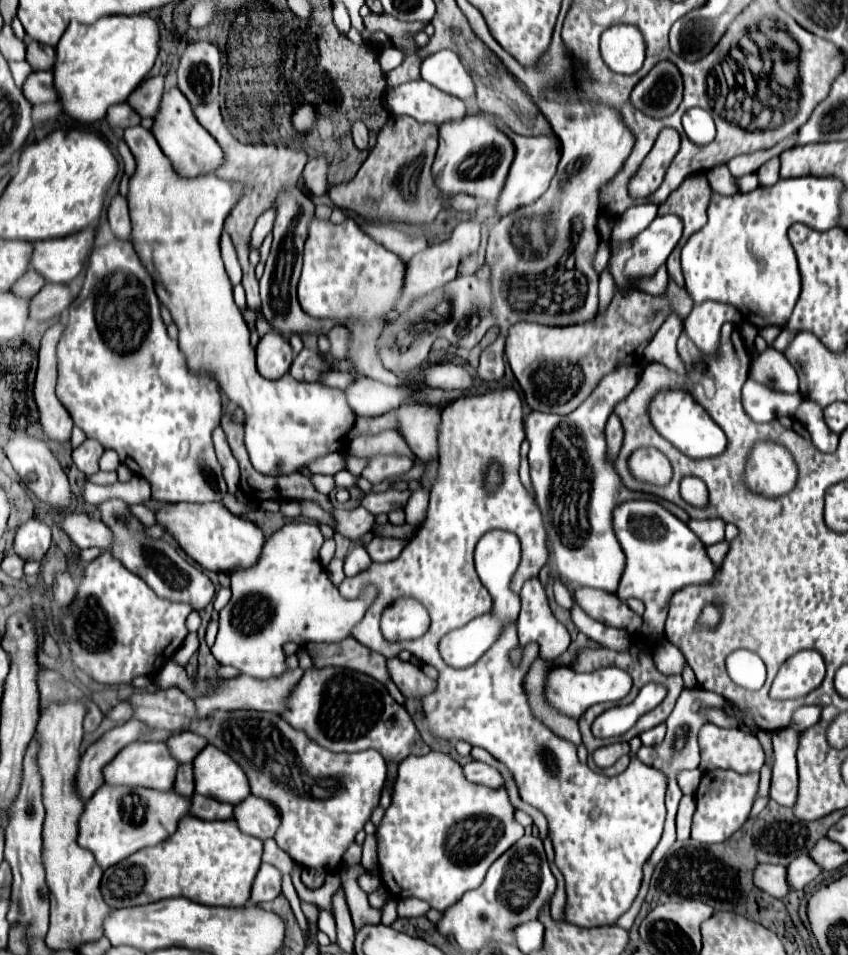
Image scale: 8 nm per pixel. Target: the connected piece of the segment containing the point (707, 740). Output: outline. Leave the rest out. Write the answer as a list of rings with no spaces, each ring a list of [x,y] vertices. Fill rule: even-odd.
[[[707,723],[699,733],[701,771],[733,769],[737,773],[753,773],[763,767],[763,747],[759,739],[741,729],[721,729]]]

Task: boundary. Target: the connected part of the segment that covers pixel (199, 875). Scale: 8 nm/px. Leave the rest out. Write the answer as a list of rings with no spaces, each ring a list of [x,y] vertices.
[[[187,815],[177,831],[159,845],[145,847],[109,867],[101,879],[101,893],[109,907],[145,905],[167,897],[187,897],[201,905],[243,907],[259,871],[263,841],[239,831],[235,819],[203,821]]]

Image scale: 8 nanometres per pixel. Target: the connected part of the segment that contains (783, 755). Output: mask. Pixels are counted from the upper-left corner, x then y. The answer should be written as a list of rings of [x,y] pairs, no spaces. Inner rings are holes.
[[[785,727],[771,733],[773,751],[775,751],[775,763],[773,763],[773,779],[771,779],[771,799],[779,805],[793,807],[797,801],[797,741],[799,735]]]

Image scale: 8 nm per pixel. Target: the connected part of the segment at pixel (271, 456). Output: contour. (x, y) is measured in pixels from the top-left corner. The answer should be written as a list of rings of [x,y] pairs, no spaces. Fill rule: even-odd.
[[[127,127],[123,135],[125,143],[129,145],[131,153],[137,159],[137,171],[129,181],[129,213],[131,213],[131,225],[133,225],[133,247],[137,255],[141,257],[143,265],[151,273],[155,281],[163,283],[165,293],[157,293],[159,299],[169,307],[177,327],[179,327],[179,347],[187,355],[189,367],[199,373],[213,373],[219,389],[227,393],[227,397],[239,405],[245,411],[245,447],[249,451],[251,463],[257,471],[265,475],[283,475],[299,471],[301,467],[307,467],[309,461],[333,453],[343,451],[351,443],[353,437],[359,433],[379,433],[383,429],[397,429],[411,451],[421,457],[423,461],[431,461],[437,457],[437,427],[441,411],[431,405],[401,405],[395,411],[389,411],[381,417],[367,419],[357,417],[343,393],[339,389],[329,389],[321,383],[301,383],[295,381],[289,373],[283,379],[269,381],[259,375],[255,367],[255,349],[249,343],[249,327],[233,303],[233,291],[227,277],[227,271],[223,269],[221,253],[219,253],[219,237],[225,217],[233,211],[233,207],[239,203],[239,199],[245,193],[245,185],[237,181],[225,181],[217,175],[201,175],[197,179],[183,179],[179,177],[169,159],[159,149],[155,137],[151,131],[137,127]]]

